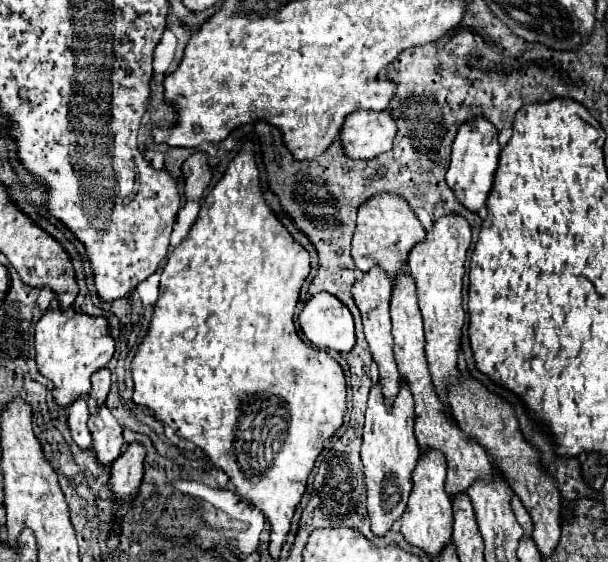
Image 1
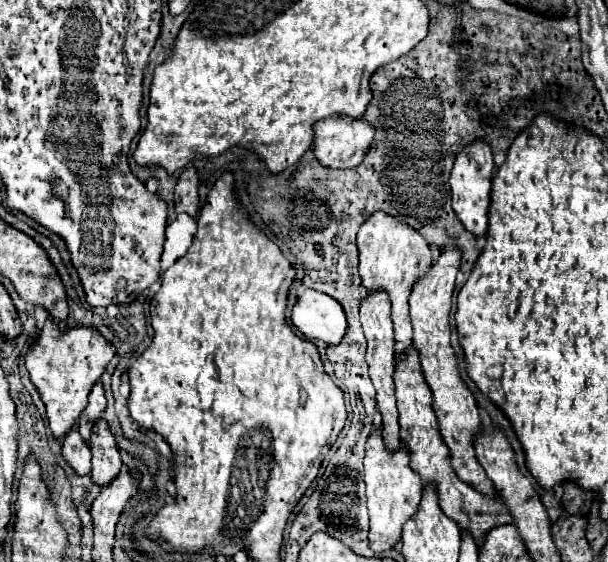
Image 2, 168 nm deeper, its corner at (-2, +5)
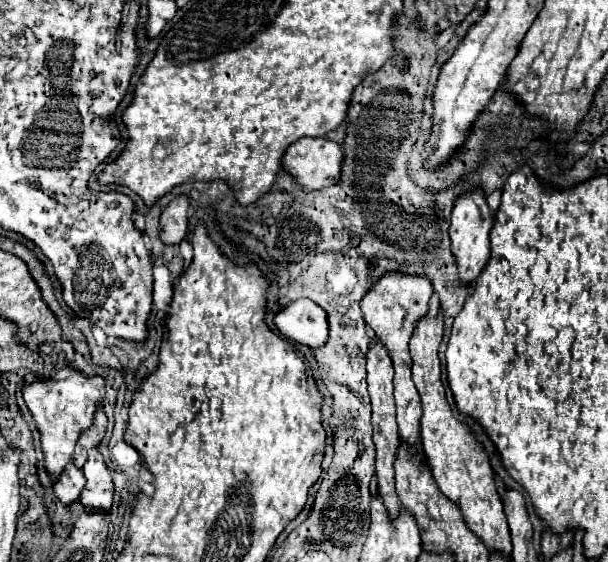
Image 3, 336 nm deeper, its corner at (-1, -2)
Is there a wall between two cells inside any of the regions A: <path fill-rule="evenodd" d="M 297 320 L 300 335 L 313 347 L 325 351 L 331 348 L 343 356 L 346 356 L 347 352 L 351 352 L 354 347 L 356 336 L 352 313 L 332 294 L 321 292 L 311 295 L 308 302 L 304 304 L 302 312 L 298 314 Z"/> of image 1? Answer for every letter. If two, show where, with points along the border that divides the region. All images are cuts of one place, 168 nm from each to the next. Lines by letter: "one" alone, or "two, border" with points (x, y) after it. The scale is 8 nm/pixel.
A: one

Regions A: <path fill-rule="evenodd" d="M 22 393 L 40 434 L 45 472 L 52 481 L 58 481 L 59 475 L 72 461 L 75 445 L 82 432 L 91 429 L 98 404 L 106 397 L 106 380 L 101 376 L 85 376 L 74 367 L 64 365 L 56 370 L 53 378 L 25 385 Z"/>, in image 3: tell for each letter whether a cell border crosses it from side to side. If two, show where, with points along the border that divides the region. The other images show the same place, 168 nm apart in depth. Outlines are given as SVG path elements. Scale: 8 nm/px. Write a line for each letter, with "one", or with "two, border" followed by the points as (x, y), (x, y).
A: one

